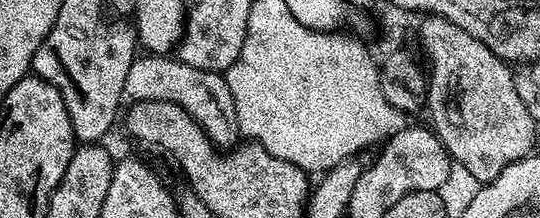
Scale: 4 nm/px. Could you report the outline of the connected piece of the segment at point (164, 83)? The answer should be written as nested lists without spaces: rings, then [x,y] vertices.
[[[138,54],[128,66],[125,95],[131,101],[163,100],[180,106],[206,132],[219,150],[229,150],[239,143],[236,101],[228,90],[225,75],[212,70],[196,70],[170,54]]]

